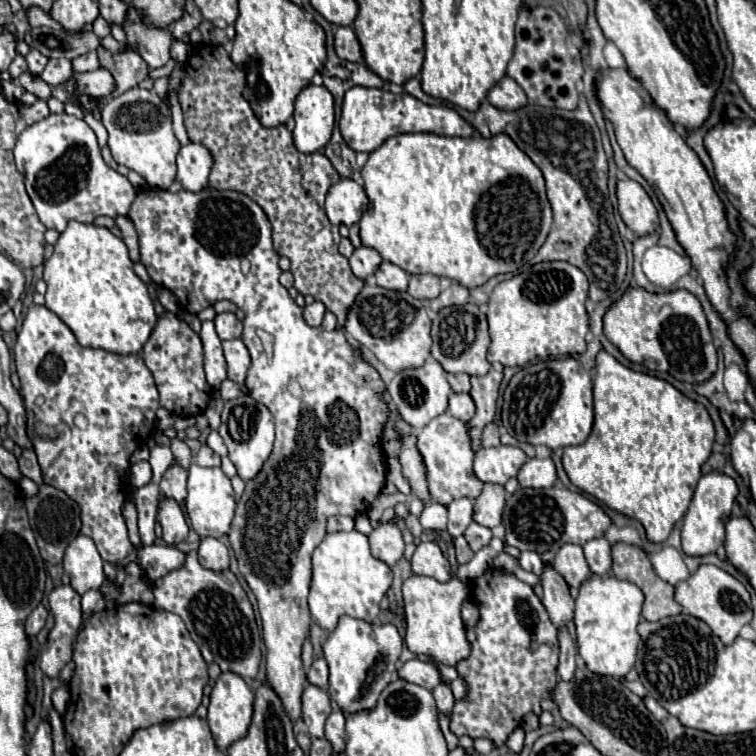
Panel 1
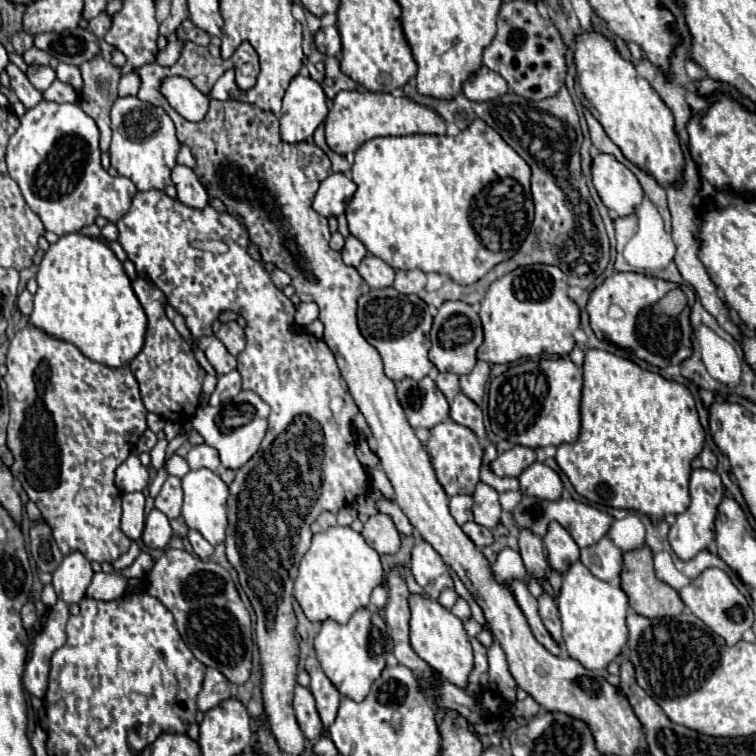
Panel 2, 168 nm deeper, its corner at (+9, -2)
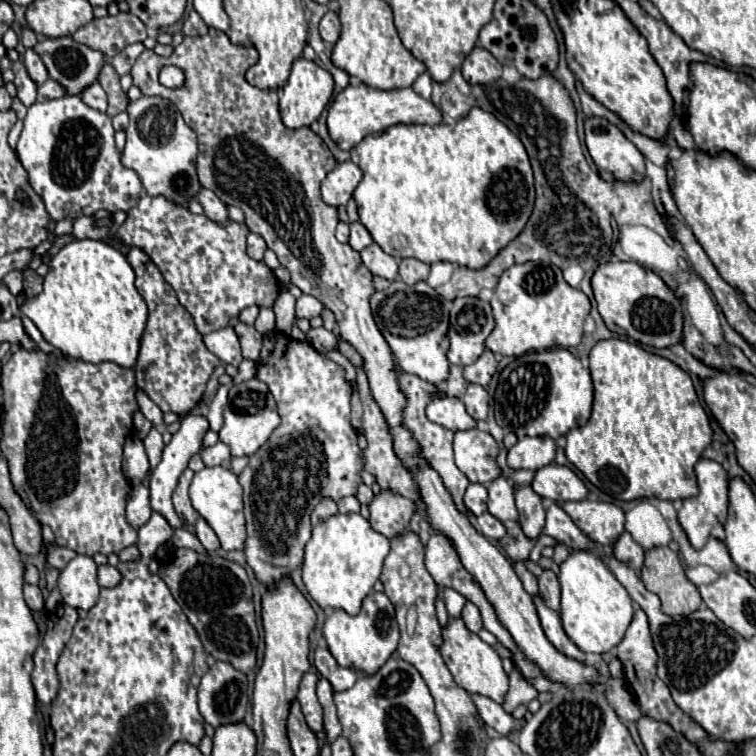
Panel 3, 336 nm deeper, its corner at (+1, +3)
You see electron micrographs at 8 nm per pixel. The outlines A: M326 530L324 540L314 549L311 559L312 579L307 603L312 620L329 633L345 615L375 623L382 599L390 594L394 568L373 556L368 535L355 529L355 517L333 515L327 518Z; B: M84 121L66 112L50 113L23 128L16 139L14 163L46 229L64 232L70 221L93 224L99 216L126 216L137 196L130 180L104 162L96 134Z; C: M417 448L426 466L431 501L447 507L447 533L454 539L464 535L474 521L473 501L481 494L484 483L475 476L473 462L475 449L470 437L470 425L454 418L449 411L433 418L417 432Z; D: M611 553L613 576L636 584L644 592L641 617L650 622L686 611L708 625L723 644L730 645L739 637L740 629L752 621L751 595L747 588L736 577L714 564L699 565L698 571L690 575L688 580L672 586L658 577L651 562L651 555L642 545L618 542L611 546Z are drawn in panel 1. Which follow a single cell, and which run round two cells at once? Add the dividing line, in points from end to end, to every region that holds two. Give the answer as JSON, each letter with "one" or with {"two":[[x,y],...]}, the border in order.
{"A":{"two":[[354,529],[340,530],[327,533]]},"B":"one","C":{"two":[[472,501],[468,497],[462,496],[453,499],[447,506]]},"D":{"two":[[675,586],[674,598],[683,610]]}}

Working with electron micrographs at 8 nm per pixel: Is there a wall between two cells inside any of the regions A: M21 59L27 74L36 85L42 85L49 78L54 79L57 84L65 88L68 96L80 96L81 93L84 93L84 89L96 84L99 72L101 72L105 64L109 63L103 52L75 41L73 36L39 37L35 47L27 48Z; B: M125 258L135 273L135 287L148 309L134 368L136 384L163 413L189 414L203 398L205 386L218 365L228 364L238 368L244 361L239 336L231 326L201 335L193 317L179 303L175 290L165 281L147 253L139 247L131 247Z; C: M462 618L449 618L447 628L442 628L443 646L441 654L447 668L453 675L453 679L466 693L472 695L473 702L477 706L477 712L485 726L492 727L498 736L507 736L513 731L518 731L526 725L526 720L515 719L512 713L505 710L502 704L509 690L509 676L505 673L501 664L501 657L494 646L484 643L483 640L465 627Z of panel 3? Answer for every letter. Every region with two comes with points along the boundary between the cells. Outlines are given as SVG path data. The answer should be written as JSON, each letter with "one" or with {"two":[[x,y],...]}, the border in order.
{"A":{"two":[[32,47],[32,50],[42,61],[49,77]]},"B":{"two":[[204,336],[202,340],[205,346],[222,363]]},"C":{"two":[[472,695],[481,694],[501,705]]}}

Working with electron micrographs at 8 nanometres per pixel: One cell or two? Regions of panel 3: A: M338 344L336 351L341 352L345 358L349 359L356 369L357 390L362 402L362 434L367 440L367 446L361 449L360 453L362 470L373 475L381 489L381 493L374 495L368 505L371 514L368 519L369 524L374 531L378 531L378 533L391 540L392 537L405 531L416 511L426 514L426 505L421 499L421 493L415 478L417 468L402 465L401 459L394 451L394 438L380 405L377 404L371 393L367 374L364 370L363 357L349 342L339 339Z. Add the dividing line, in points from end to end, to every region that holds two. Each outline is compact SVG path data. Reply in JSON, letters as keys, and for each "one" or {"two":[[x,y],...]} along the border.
{"A":{"two":[[381,489],[392,489],[406,496],[413,503],[416,510]]}}

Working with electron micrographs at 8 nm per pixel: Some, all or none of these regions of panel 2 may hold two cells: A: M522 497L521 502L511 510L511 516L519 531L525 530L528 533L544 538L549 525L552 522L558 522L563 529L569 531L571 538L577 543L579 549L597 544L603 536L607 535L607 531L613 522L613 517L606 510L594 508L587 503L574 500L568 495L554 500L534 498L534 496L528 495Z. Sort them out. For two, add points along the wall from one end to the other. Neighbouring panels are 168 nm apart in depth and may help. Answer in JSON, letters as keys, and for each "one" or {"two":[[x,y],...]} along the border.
{"A":"one"}

